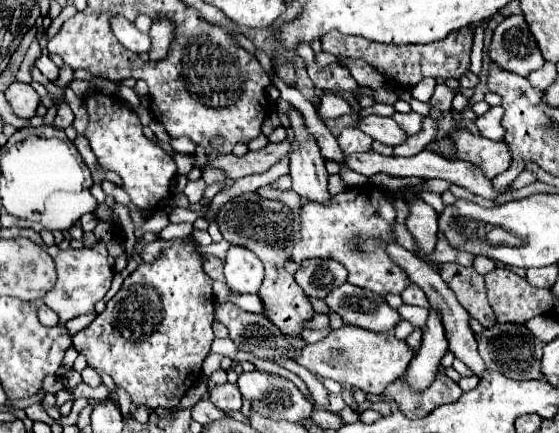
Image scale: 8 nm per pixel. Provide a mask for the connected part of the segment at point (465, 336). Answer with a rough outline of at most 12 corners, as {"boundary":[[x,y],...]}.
{"boundary":[[397,242],[393,262],[439,310],[449,350],[477,376],[485,362],[469,328],[469,312],[435,268]]}

